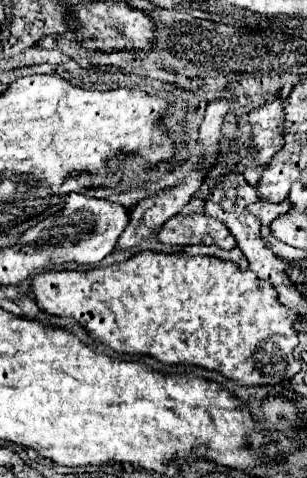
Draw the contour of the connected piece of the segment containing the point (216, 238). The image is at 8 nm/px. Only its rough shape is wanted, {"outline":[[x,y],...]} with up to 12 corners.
{"outline":[[192,198],[160,230],[164,244],[236,248],[230,230]]}

